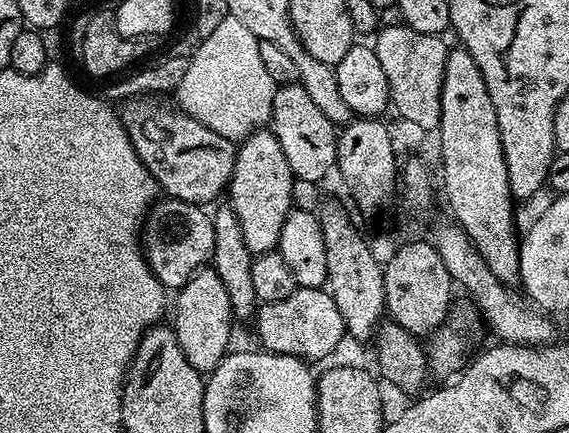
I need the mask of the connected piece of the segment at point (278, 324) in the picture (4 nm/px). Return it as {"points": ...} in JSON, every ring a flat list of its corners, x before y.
{"points":[[298,286,295,292,291,292,291,296,287,296,287,300,260,303,255,311,256,322,257,334,262,342,260,345,271,354,290,354,306,360,325,358,341,341,346,341,347,338,343,315,339,312,339,308,335,308,335,300,325,288,316,290]]}

